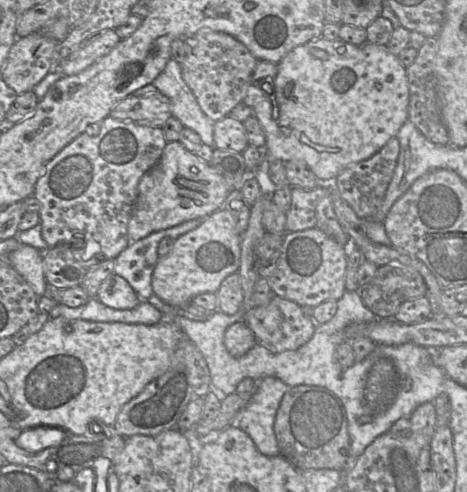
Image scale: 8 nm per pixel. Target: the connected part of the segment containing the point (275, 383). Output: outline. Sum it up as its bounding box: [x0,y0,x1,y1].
[233,377,289,457]

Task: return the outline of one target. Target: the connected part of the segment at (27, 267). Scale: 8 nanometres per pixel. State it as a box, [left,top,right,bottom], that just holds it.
[8,244,48,297]

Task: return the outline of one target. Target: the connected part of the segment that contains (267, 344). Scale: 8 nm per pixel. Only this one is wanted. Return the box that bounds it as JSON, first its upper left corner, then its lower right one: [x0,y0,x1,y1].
[243,295,317,353]

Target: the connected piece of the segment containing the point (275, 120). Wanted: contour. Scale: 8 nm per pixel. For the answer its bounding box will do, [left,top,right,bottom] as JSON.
[252,37,409,183]

